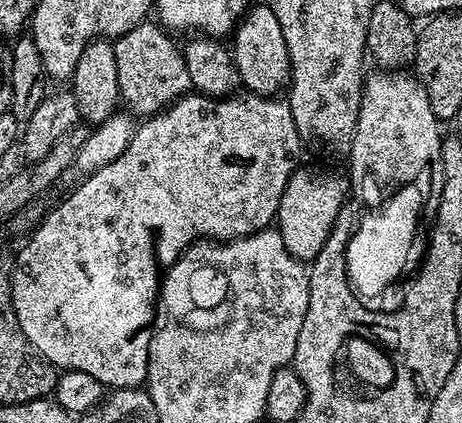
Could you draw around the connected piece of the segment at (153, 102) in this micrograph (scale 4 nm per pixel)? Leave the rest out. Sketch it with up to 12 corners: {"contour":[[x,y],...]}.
{"contour":[[146,20],[115,38],[120,96],[137,118],[192,89],[181,46]]}

